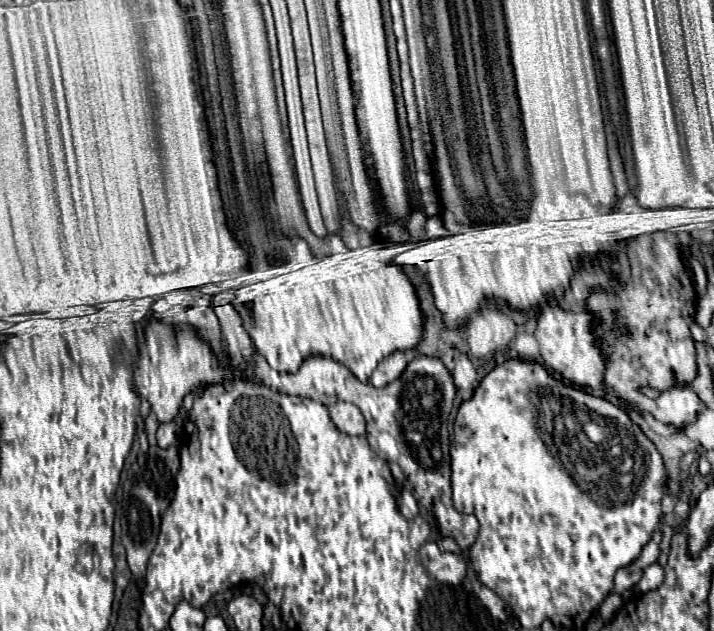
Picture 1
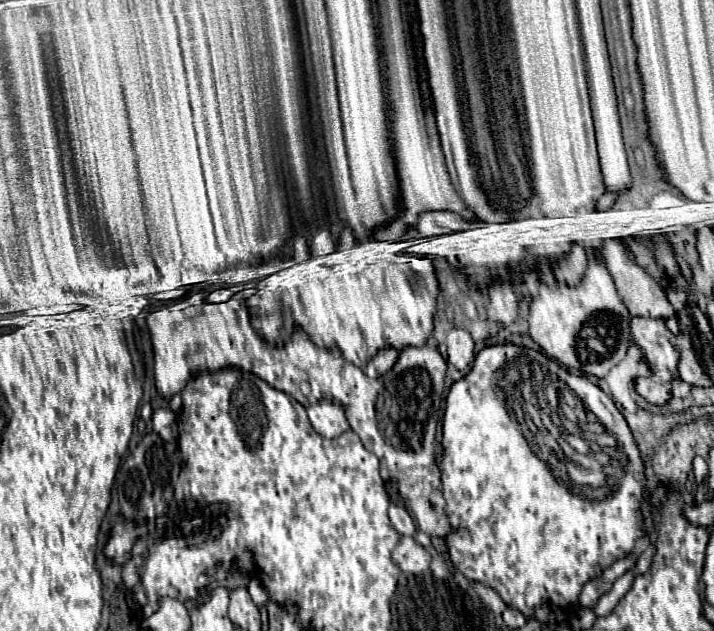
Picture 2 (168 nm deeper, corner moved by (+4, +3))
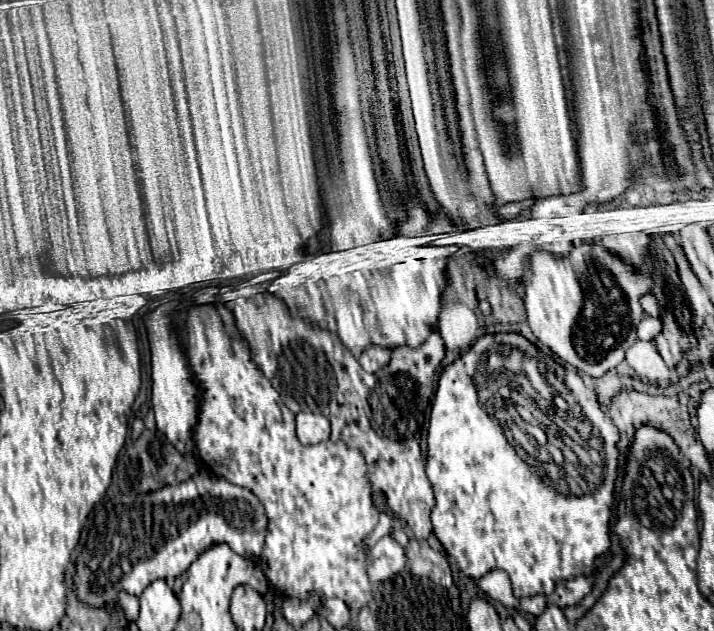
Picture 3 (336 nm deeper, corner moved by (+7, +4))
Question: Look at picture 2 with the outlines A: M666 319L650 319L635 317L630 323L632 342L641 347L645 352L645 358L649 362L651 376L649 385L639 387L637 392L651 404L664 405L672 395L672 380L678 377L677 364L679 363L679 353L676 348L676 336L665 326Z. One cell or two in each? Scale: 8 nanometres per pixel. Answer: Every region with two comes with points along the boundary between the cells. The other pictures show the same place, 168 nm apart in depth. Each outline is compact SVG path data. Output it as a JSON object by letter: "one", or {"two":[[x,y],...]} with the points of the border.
{"A":"one"}

